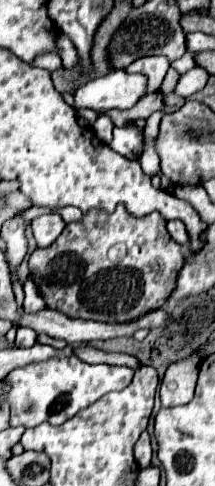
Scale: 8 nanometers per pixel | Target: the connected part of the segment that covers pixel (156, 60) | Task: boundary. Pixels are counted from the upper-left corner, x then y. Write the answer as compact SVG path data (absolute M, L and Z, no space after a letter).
M152 55L152 57L140 57L136 59L132 65L128 65L125 68L127 73L142 73L142 75L148 75L148 91L158 91L166 71L170 67L170 61L164 59L164 55Z

